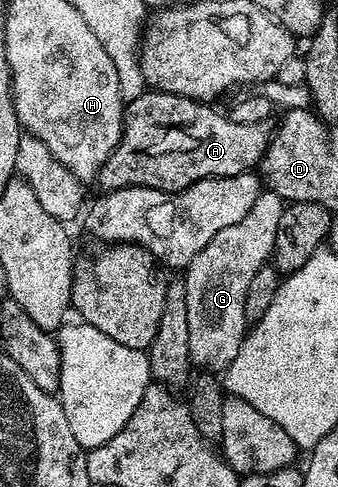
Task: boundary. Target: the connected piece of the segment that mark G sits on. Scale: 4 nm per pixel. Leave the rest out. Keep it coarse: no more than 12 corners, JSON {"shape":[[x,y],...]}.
{"shape":[[260,191],[185,269],[189,354],[222,373],[285,201]]}

